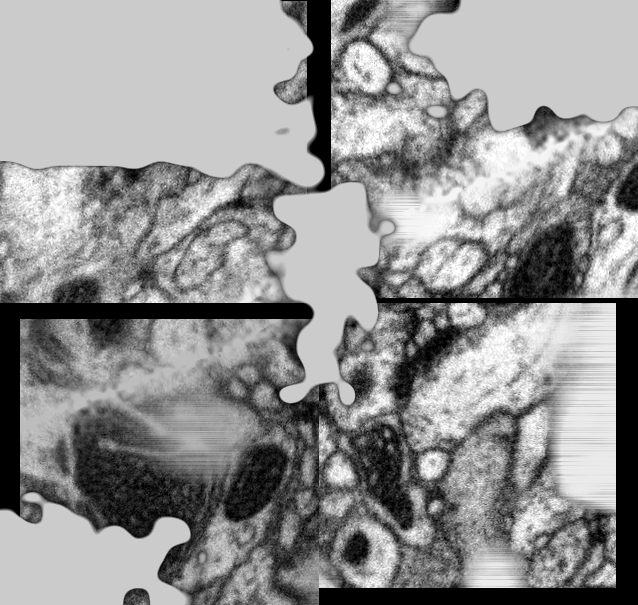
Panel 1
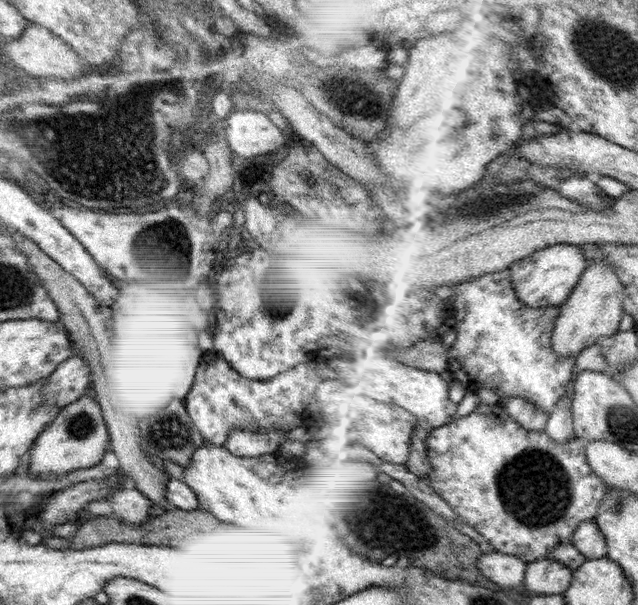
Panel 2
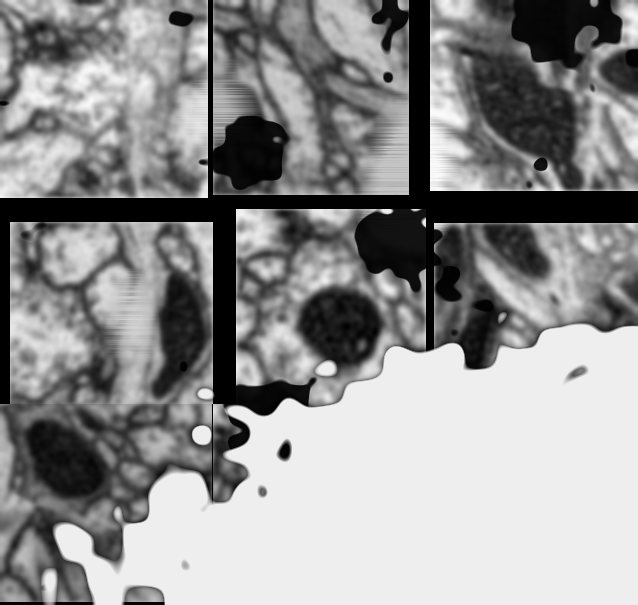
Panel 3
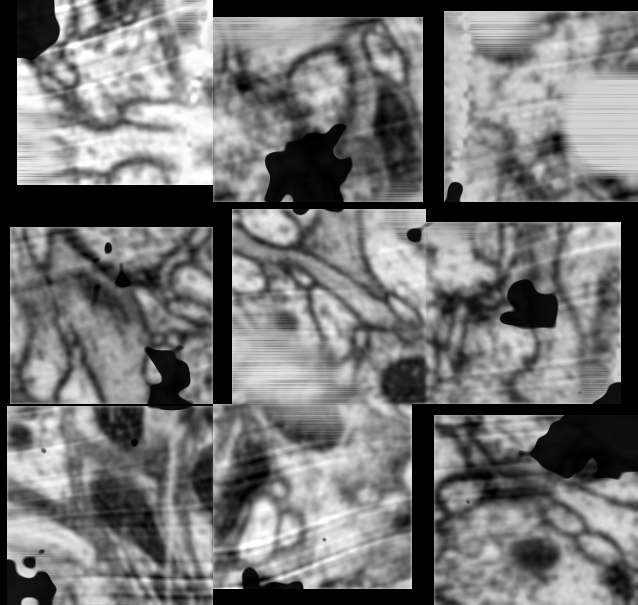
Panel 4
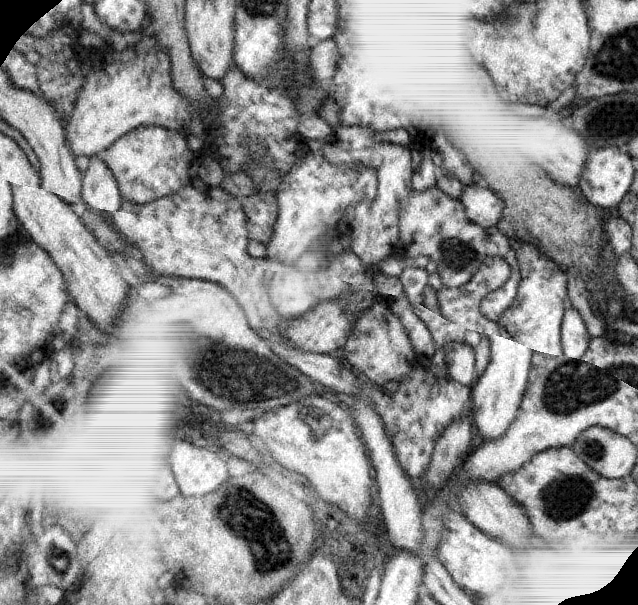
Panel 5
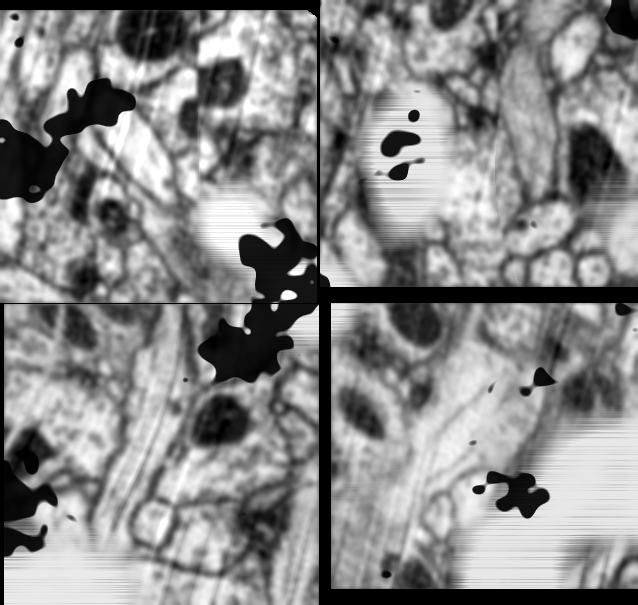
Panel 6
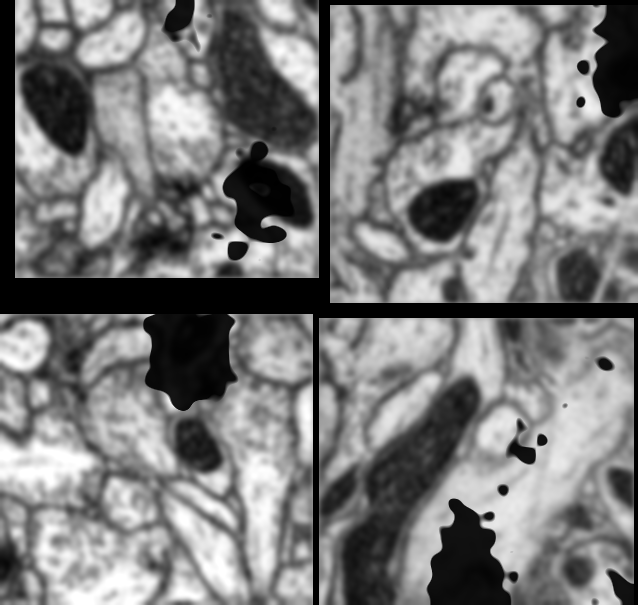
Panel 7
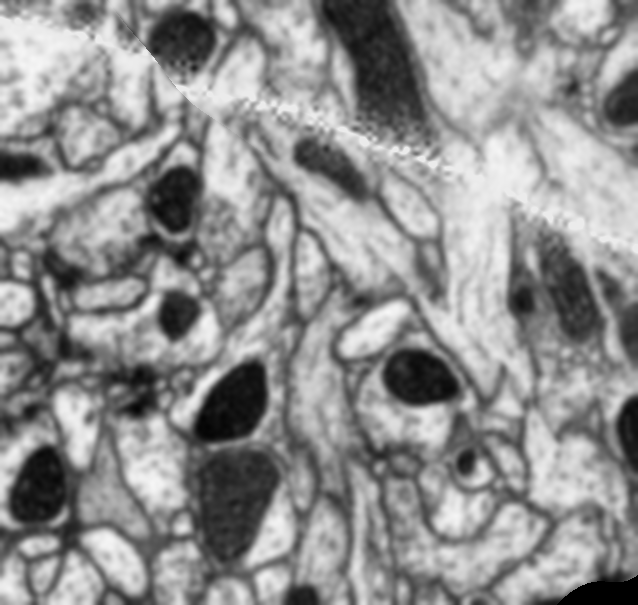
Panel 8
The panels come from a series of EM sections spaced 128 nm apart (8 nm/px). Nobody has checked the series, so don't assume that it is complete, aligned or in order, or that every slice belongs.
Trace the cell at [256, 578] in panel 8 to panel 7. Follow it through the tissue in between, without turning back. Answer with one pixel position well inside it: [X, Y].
[275, 8]

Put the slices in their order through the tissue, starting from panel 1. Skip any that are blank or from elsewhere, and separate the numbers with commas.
1, 2, 3, 4, 5, 6, 7, 8

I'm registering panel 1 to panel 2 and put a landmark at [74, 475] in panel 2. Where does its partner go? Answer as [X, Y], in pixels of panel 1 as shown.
[406, 571]

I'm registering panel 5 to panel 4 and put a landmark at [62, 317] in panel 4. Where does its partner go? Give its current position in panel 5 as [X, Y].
[505, 88]

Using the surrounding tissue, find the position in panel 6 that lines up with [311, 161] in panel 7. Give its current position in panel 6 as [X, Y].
[352, 145]

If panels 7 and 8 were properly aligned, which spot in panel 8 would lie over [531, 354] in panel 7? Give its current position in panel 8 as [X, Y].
[536, 245]

